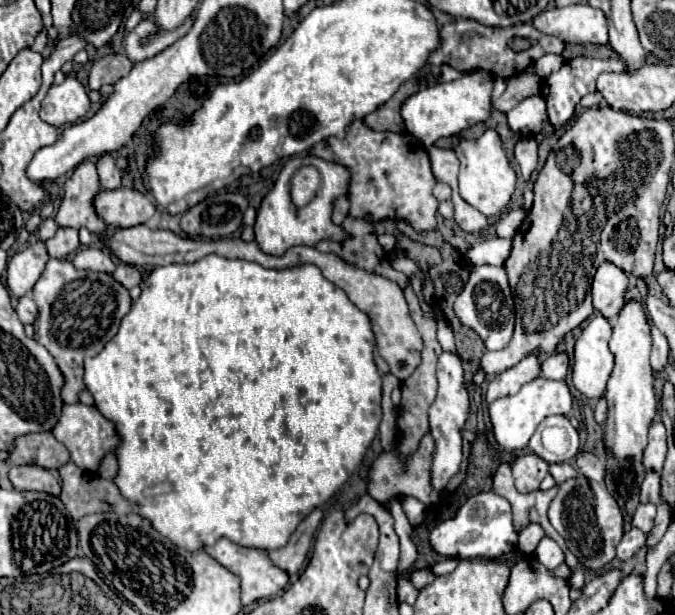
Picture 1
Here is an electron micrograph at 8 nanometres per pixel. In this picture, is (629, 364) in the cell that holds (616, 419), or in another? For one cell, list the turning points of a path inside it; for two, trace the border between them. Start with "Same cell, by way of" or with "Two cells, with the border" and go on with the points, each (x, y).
Same cell, by way of (622, 393)

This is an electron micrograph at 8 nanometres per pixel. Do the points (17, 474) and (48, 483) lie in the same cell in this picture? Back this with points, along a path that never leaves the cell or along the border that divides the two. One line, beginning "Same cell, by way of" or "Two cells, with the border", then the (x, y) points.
Same cell, by way of (33, 475)

